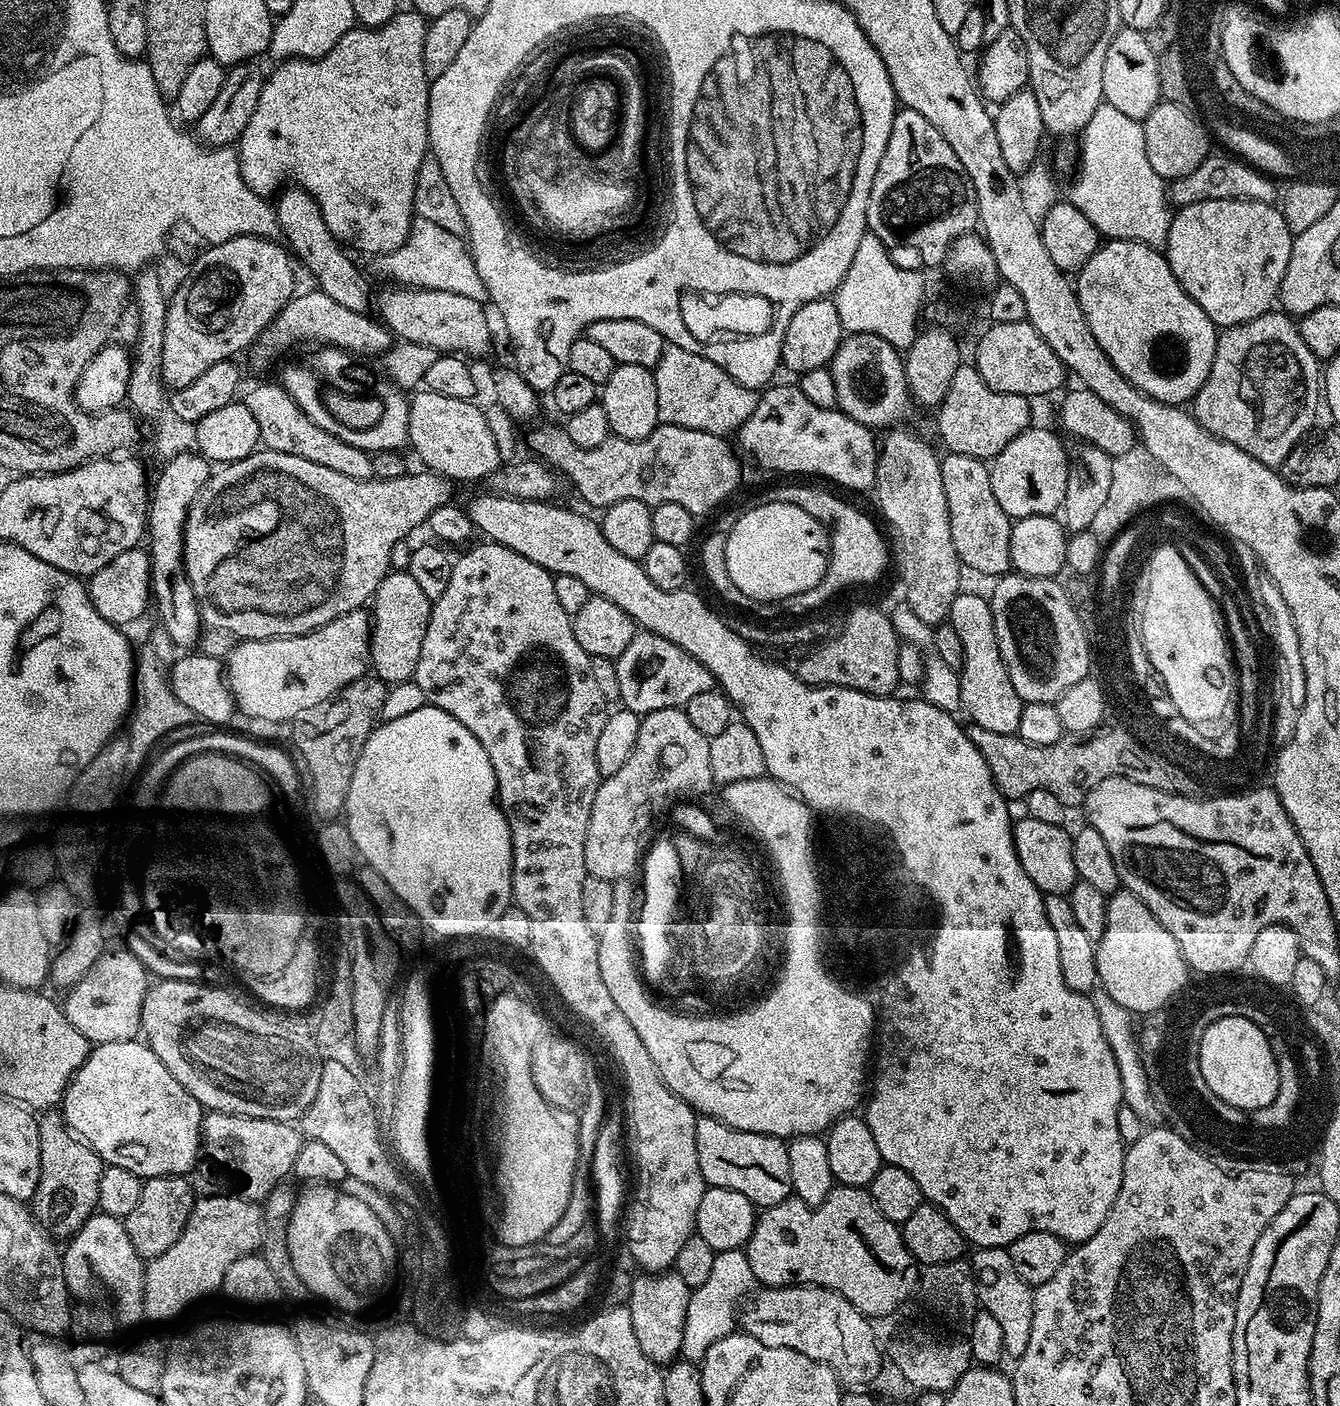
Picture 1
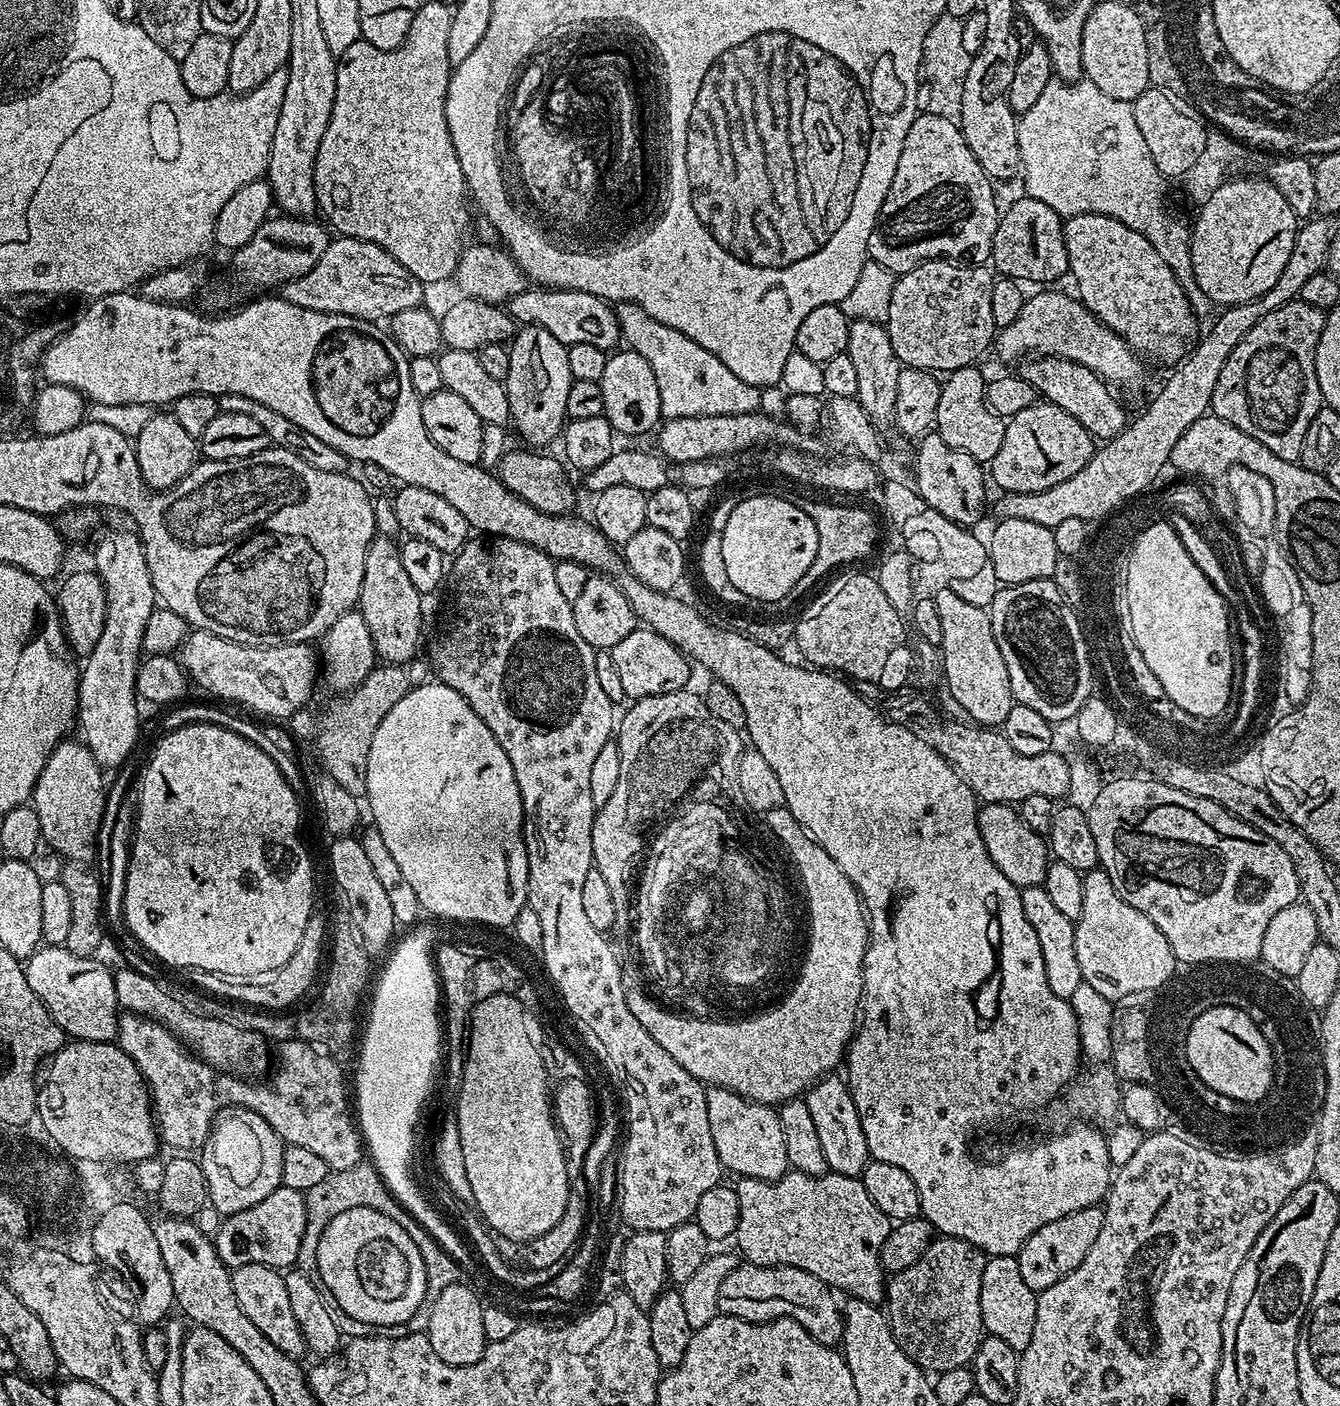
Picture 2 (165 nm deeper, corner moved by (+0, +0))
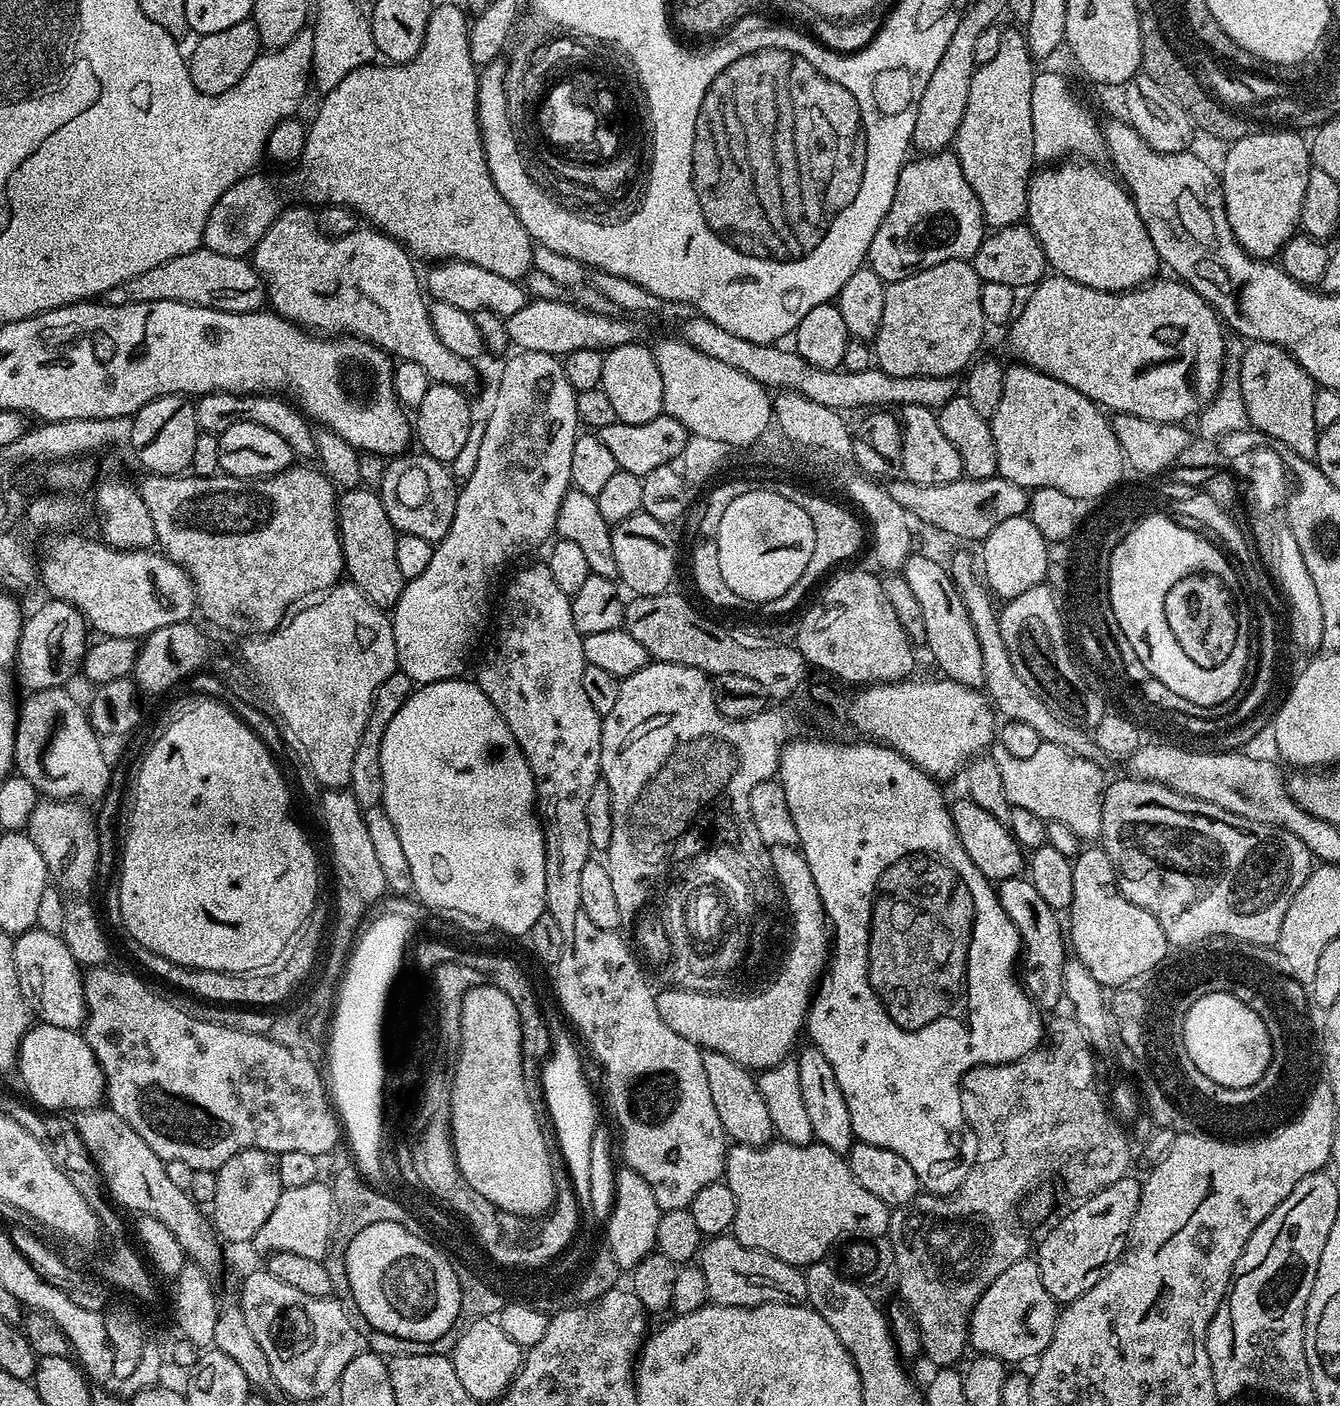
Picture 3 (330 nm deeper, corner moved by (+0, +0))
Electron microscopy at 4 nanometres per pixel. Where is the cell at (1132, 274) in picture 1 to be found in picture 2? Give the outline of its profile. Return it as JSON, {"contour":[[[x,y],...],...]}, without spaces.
{"contour":[[[1078,214],[1064,220],[1064,237],[1068,250],[1068,270],[1071,279],[1076,279],[1075,291],[1080,303],[1086,305],[1107,328],[1114,330],[1126,341],[1137,356],[1156,364],[1175,366],[1192,351],[1197,339],[1198,317],[1192,303],[1182,290],[1174,270],[1162,262],[1158,250],[1138,230],[1122,226],[1114,218],[1102,214]]]}

